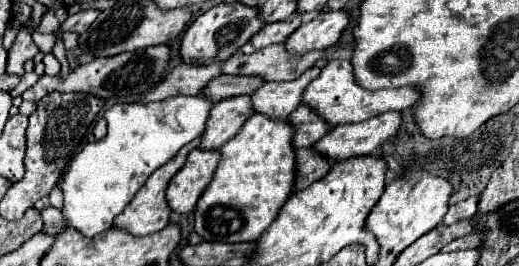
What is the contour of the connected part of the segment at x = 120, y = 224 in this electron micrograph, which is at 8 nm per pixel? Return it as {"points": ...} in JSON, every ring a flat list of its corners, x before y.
{"points":[[201,139,191,141,191,145,183,147,167,165,159,167,159,169,145,181,143,189,139,189,139,193,133,197,131,205,127,205,127,209,125,209,119,217,115,217,115,225,113,225,113,227,121,229,121,231,127,231,127,233,131,233,131,235,149,235,149,233,161,231,161,229,169,223,169,213,171,213,169,207,167,207,167,201,165,201,165,189,167,189,171,177,183,167,187,153,189,153,191,149,195,149,195,147,199,145,199,141,201,141]]}

